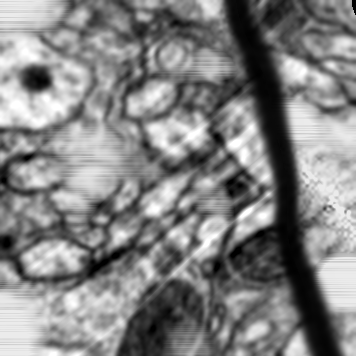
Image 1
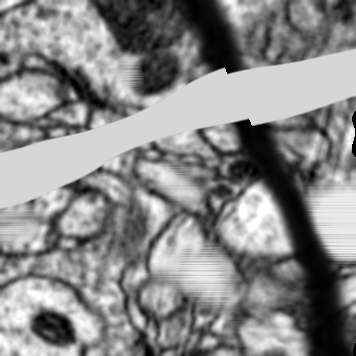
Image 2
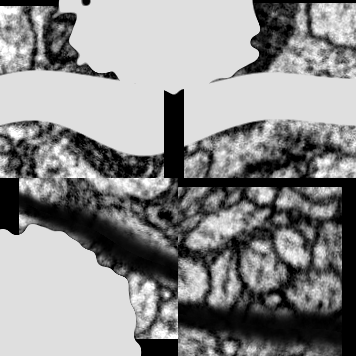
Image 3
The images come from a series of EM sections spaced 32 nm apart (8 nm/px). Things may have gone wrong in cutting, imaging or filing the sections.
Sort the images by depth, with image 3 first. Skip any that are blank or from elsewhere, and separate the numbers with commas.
3, 1, 2

